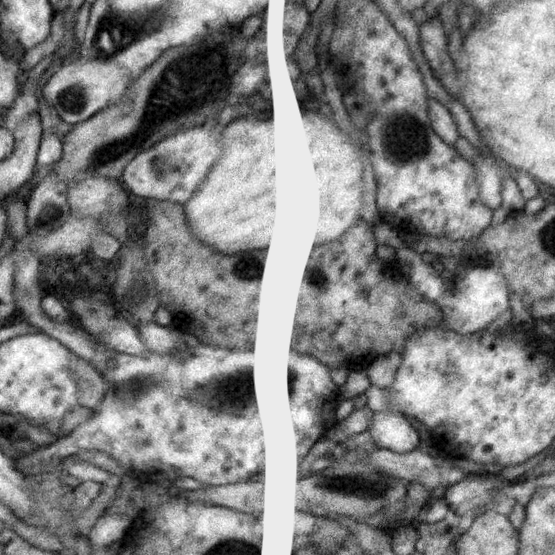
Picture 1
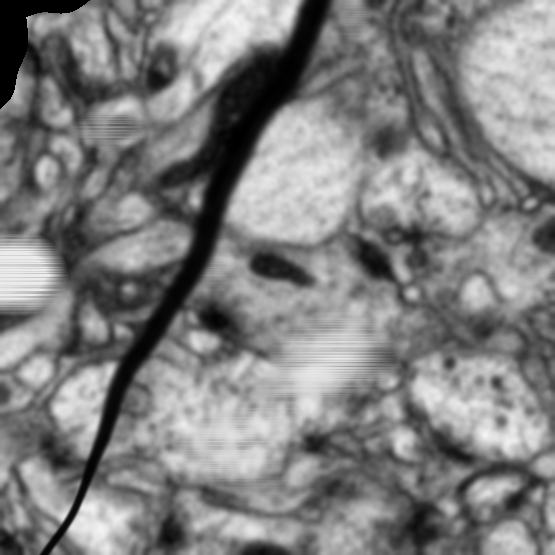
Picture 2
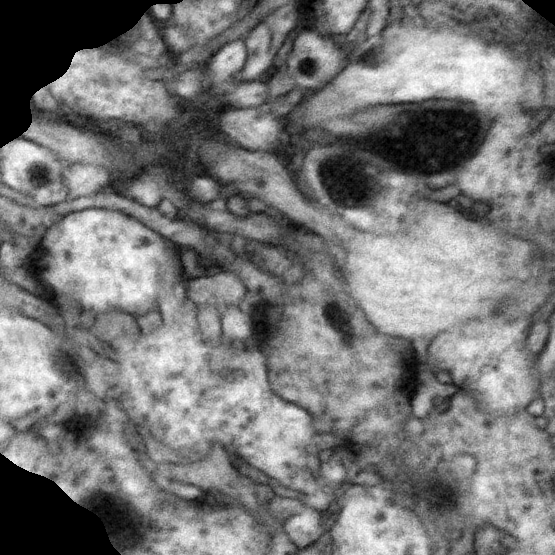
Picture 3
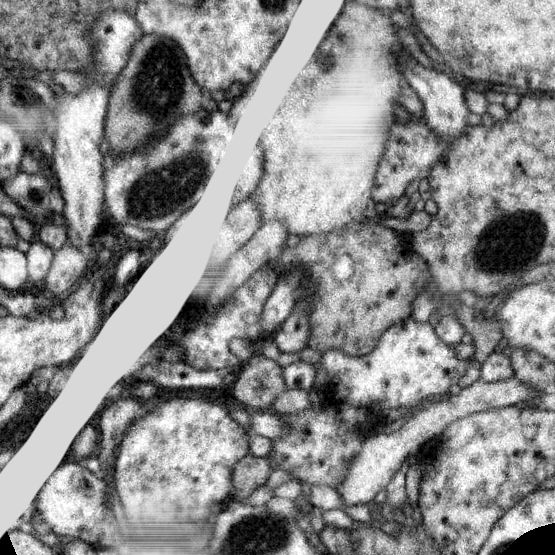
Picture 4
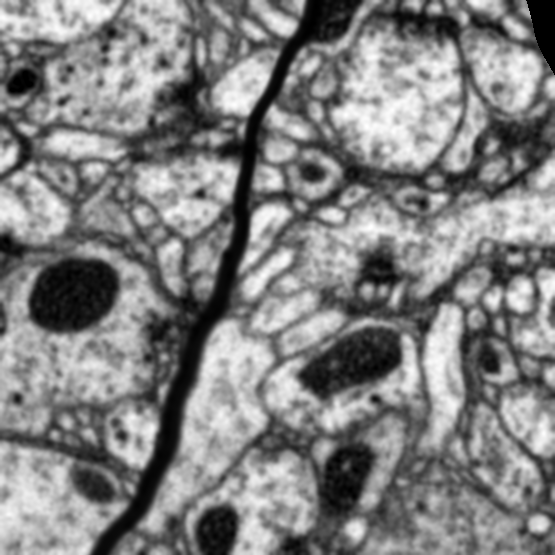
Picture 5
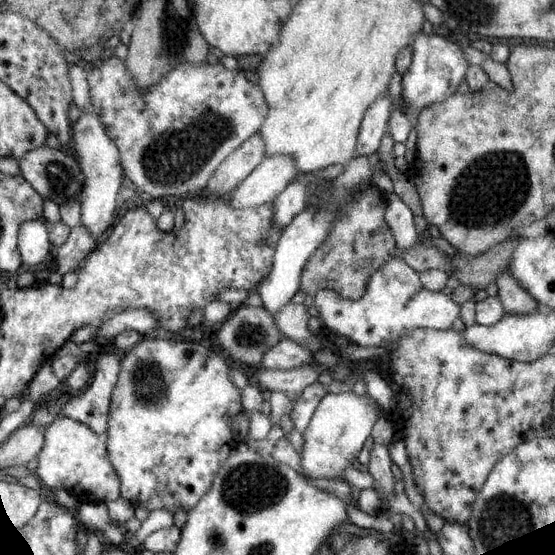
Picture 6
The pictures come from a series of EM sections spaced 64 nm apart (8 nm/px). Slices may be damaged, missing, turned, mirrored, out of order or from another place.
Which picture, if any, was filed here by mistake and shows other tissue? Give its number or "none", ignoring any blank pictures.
none

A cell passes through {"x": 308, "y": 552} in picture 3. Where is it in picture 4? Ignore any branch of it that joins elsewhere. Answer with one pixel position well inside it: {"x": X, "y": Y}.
{"x": 535, "y": 369}

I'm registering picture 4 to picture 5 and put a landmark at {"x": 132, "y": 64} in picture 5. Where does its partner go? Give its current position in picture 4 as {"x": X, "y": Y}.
{"x": 477, "y": 477}

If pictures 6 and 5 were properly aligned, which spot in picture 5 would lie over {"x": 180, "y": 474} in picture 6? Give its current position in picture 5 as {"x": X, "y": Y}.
{"x": 388, "y": 40}

